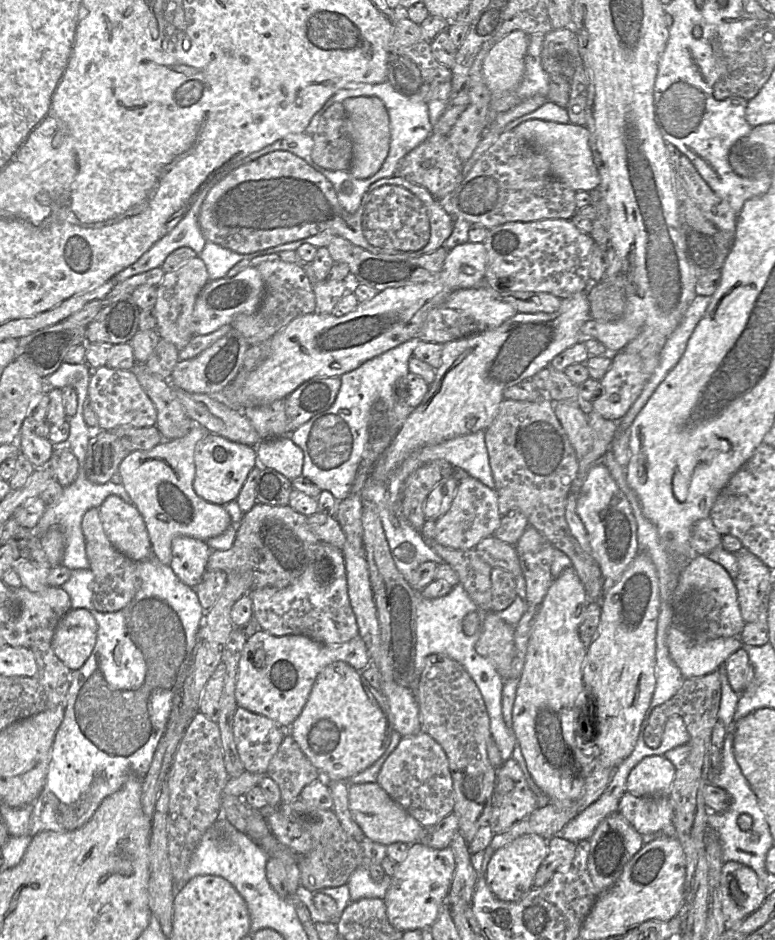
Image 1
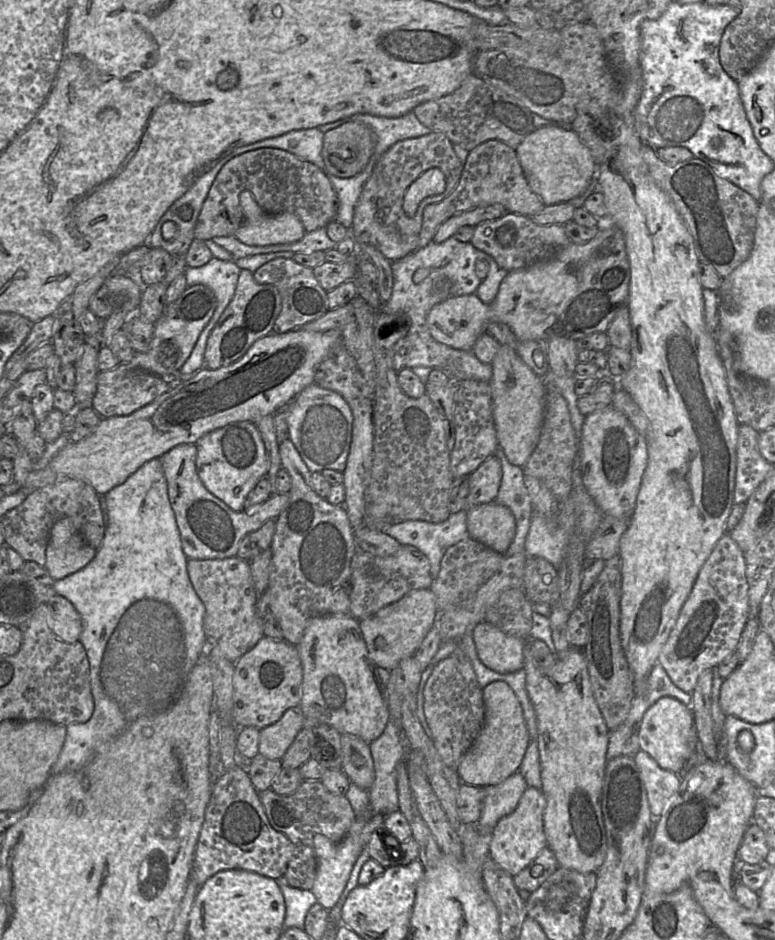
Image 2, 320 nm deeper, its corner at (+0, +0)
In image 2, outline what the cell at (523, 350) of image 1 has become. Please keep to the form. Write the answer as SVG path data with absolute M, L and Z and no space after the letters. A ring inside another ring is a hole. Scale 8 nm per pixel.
M609 221L609 226L590 241L570 243L547 259L508 272L490 304L483 303L476 293L472 293L451 297L435 305L427 315L427 325L435 340L463 351L472 351L478 337L487 331L489 323L495 321L508 325L519 341L548 341L554 337L577 340L594 332L607 331L618 310L627 305L630 277L624 234Z

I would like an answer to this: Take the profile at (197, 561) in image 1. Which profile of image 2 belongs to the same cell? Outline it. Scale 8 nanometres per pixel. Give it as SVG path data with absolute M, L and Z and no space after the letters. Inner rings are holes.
M238 557L188 559L187 572L195 592L205 607L203 628L207 648L218 649L223 657L236 663L265 636L263 619L257 611L257 597L249 560Z

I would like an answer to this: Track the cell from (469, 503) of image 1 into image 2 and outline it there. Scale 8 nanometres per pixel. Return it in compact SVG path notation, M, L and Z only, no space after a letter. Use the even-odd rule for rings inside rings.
M492 455L469 475L469 495L465 509L468 511L477 505L495 501L501 479L501 461L495 455Z

